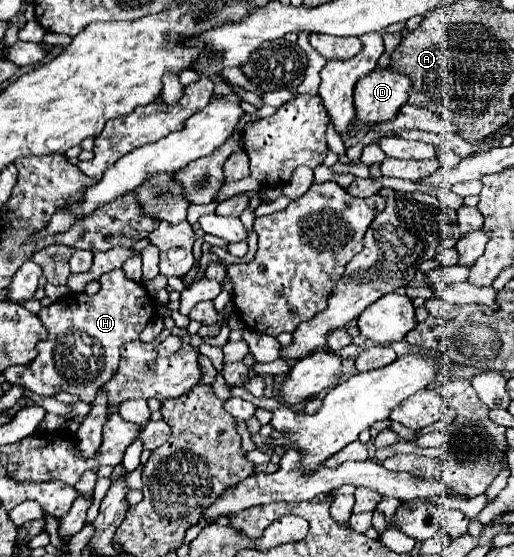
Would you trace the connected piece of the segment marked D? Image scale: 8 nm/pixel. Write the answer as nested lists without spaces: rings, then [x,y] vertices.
[[[372,71],[360,79],[354,89],[354,109],[358,125],[380,125],[396,117],[398,109],[406,103],[410,79],[392,71]]]

